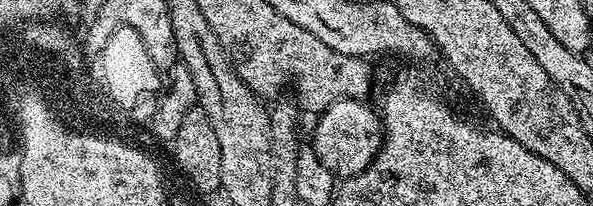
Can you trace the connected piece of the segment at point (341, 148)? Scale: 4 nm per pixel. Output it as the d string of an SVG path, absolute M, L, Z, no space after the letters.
M337 101L327 107L317 118L318 126L314 129L314 142L312 148L314 154L328 167L330 172L339 178L355 177L360 171L364 171L374 161L374 156L382 146L382 118L377 112L369 109L369 104L360 101Z

